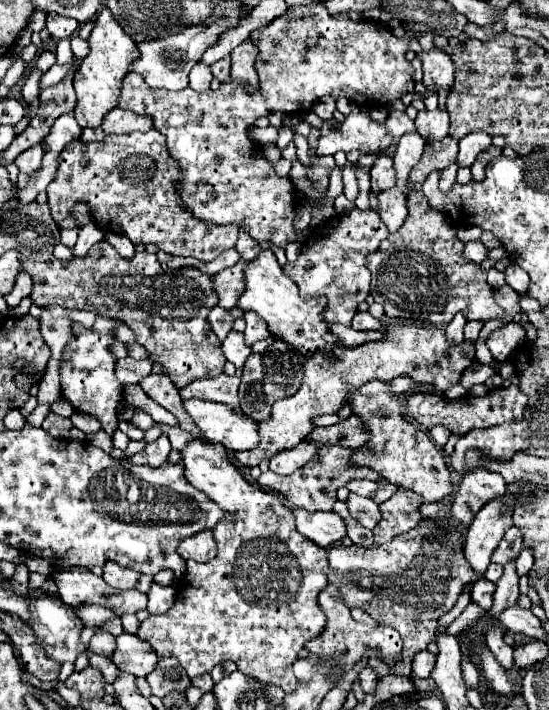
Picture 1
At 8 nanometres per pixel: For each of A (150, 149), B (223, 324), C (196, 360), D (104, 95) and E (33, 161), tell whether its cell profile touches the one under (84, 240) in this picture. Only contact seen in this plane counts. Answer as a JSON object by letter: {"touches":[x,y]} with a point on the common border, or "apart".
{"A":{"touches":[99,227]},"B":"apart","C":{"touches":[88,250]},"D":"apart","E":"apart"}

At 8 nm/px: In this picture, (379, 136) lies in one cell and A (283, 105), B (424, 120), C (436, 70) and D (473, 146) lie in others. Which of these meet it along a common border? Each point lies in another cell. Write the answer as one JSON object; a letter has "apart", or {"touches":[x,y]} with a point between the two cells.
{"A":{"touches":[361,107]},"B":"apart","C":"apart","D":"apart"}

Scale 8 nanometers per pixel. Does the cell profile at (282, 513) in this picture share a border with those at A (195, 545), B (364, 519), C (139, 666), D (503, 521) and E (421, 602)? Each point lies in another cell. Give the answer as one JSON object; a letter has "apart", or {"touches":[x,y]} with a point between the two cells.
{"A":{"touches":[212,558]},"B":"apart","C":{"touches":[148,643]},"D":"apart","E":{"touches":[327,566]}}

